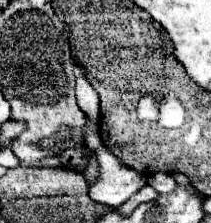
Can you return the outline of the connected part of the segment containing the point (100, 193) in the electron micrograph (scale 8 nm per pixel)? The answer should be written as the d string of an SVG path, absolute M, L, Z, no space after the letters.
M98 128L85 138L84 143L98 155L100 163L100 179L88 191L94 201L108 207L118 207L146 185L146 175L126 169L112 153L108 153L108 149L104 149Z

